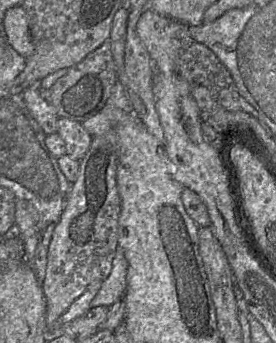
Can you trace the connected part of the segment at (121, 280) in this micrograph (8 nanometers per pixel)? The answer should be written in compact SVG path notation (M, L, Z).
M119 246L113 260L113 268L91 302L91 307L107 306L118 302L125 297L127 289L128 262L125 258L123 249Z

